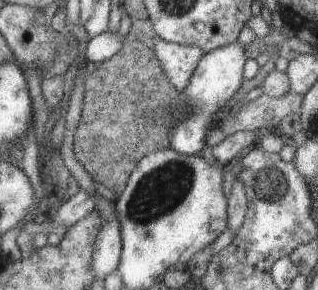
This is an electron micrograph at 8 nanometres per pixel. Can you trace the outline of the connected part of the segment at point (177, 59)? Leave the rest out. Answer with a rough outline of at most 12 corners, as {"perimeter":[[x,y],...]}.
{"perimeter":[[160,38],[154,55],[171,85],[184,91],[204,55],[197,45]]}

